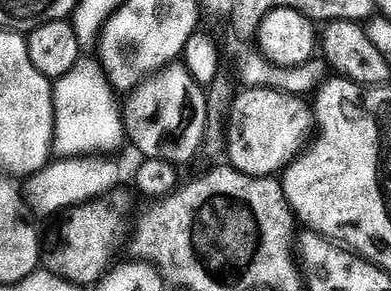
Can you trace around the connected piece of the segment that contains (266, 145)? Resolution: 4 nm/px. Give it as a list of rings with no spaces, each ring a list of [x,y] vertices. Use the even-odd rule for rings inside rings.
[[[241,88],[239,92],[228,109],[228,134],[224,137],[225,143],[228,144],[227,164],[242,175],[251,177],[271,177],[279,174],[291,164],[286,159],[288,153],[296,157],[305,146],[304,139],[308,135],[308,125],[310,129],[311,112],[302,115],[302,106],[305,102],[299,97],[282,99],[282,93],[276,93],[273,97],[262,97],[262,95],[252,95],[252,89],[246,88]]]

